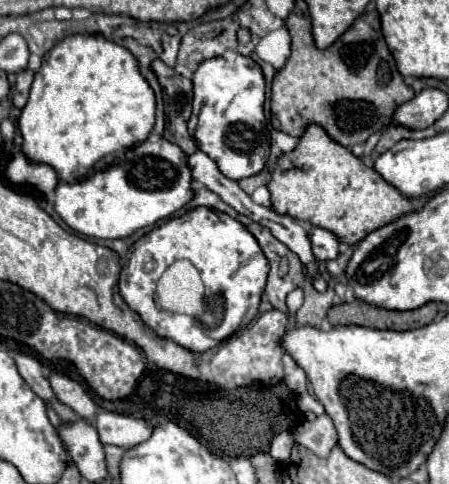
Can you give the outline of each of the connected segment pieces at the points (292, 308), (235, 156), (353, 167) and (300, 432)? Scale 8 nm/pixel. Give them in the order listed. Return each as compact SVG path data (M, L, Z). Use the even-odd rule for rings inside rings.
M292 291L292 293L288 295L288 299L286 299L286 303L288 303L288 311L290 311L290 327L296 325L296 321L294 321L294 313L300 309L302 301L304 301L302 291Z
M238 53L234 57L206 59L194 71L192 83L194 103L188 133L198 149L212 157L228 179L240 181L262 171L270 155L270 141L264 131L266 85L260 65Z
M308 125L298 145L278 157L272 181L266 185L272 195L272 209L332 231L342 243L354 245L370 231L380 229L404 213L414 211L410 201L372 167L366 167L350 149L332 141L320 125Z
M324 413L320 415L316 421L312 423L302 423L296 431L294 431L294 439L308 447L310 451L314 451L318 457L324 457L332 451L332 447L338 443L338 435L336 435L336 427L334 421Z

